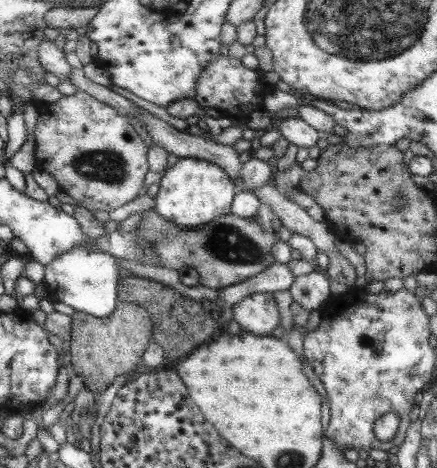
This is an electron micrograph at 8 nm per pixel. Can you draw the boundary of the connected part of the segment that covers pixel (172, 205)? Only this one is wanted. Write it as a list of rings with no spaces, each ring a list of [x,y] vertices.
[[[178,158],[163,173],[153,199],[153,209],[164,217],[164,220],[178,228],[197,229],[204,226],[204,223],[210,223],[212,219],[230,213],[231,202],[237,190],[236,184],[218,165],[206,160]]]

